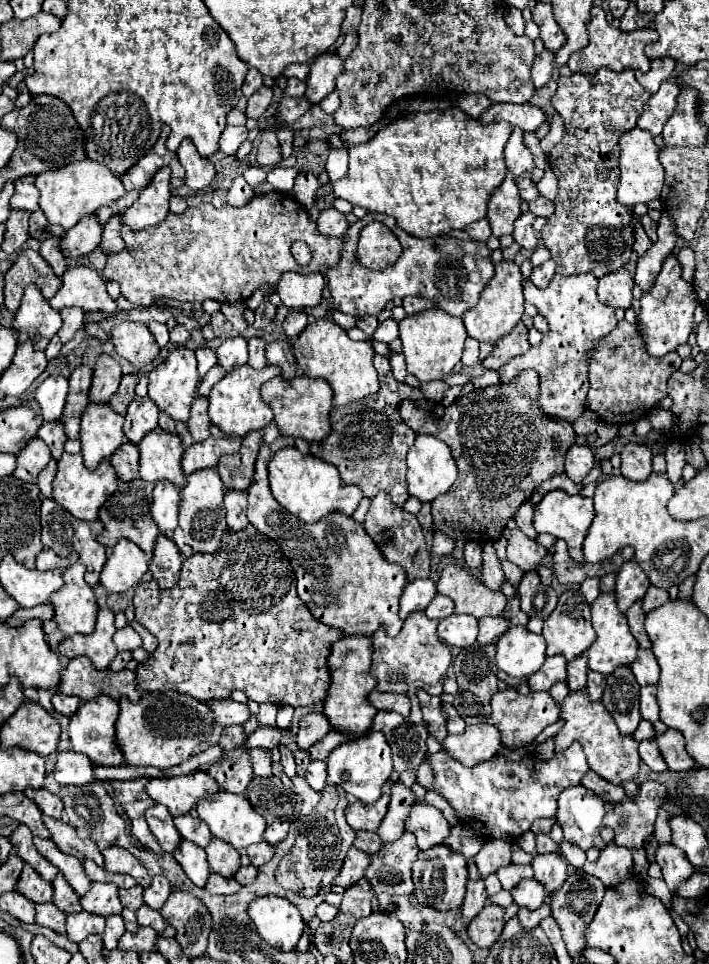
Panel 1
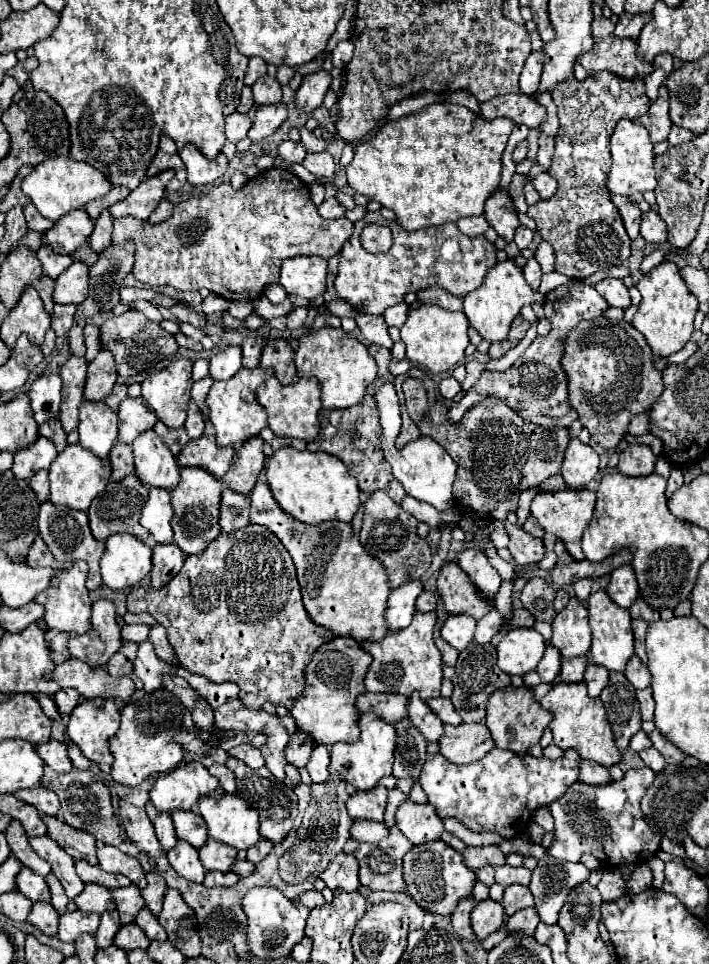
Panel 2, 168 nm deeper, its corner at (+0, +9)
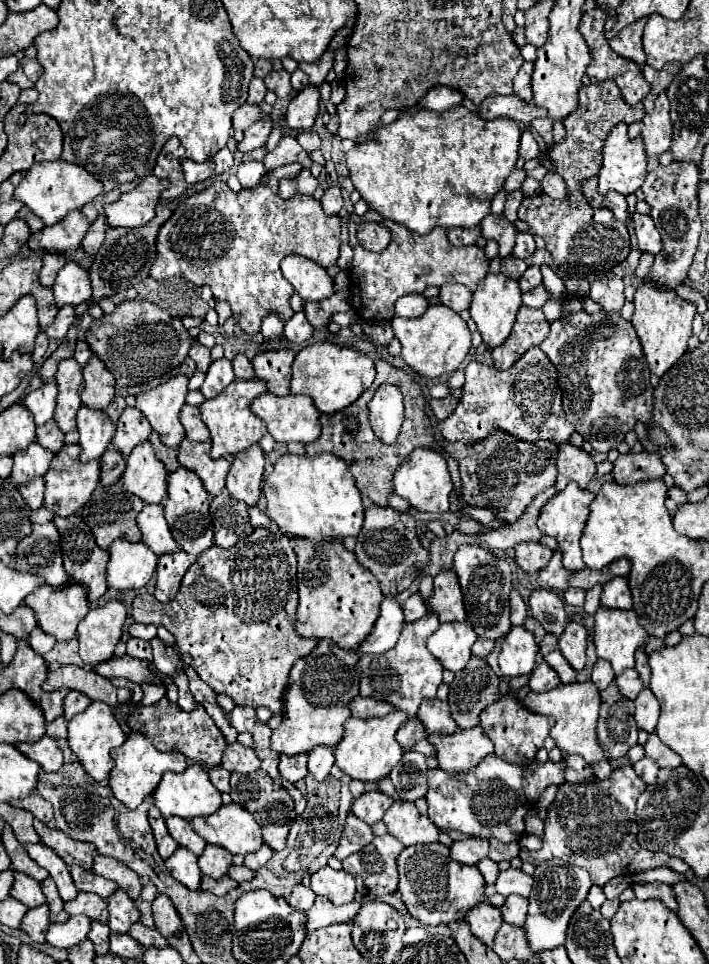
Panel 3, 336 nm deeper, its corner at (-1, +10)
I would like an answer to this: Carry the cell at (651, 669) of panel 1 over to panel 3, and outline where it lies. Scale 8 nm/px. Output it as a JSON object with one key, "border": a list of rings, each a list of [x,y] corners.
{"border":[[[626,669],[622,675],[616,677],[616,683],[620,687],[620,693],[624,693],[628,699],[634,699],[644,689],[644,683],[640,681],[636,669]]]}

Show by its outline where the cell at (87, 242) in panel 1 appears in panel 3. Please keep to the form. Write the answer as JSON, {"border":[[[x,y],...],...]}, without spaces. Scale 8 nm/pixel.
{"border":[[[80,211],[68,213],[60,223],[44,227],[38,233],[32,233],[28,239],[28,247],[34,251],[58,251],[68,253],[76,251],[90,229],[90,223]]]}

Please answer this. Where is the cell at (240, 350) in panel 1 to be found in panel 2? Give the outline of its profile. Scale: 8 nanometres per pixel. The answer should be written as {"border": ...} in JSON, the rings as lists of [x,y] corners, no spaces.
{"border":[[[227,346],[211,358],[209,376],[213,380],[229,380],[231,376],[237,374],[239,368],[241,368],[241,348],[239,346]]]}

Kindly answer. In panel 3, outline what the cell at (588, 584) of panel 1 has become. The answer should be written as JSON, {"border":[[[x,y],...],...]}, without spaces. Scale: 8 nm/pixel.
{"border":[[[570,587],[570,589],[564,593],[566,603],[570,603],[570,605],[574,605],[574,607],[582,607],[582,605],[584,605],[584,597],[586,597],[586,591],[584,591],[584,589],[576,589],[576,587]]]}

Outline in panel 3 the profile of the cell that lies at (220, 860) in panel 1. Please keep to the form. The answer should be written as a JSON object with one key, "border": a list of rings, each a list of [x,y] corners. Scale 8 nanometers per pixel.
{"border":[[[206,845],[204,853],[198,857],[198,865],[204,875],[220,879],[228,873],[228,867],[232,865],[232,853],[228,853],[220,845]]]}

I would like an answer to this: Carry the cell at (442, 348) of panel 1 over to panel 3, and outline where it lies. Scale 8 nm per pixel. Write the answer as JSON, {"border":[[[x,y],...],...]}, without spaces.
{"border":[[[430,305],[426,309],[426,313],[416,319],[394,317],[392,327],[394,327],[396,339],[400,339],[400,343],[402,343],[404,361],[414,371],[418,371],[420,375],[430,377],[430,379],[454,373],[472,347],[472,333],[470,333],[466,321],[444,305]]]}

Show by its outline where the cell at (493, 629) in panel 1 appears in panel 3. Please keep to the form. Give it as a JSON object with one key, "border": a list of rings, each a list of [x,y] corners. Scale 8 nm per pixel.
{"border":[[[478,637],[478,641],[472,645],[472,655],[478,655],[478,657],[486,657],[494,647],[494,641],[492,639],[486,639],[486,637]]]}

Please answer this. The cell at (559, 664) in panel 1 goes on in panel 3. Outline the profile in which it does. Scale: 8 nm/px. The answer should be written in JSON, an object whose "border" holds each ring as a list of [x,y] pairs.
{"border":[[[542,661],[532,673],[530,673],[530,681],[528,681],[528,687],[536,693],[540,691],[550,691],[554,687],[560,685],[560,679],[558,679],[558,673],[546,665],[546,661]]]}

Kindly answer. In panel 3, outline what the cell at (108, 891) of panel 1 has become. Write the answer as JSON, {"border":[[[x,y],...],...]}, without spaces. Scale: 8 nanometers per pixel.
{"border":[[[78,893],[78,897],[74,901],[68,901],[64,907],[70,915],[88,915],[94,921],[108,923],[106,899],[96,893]]]}

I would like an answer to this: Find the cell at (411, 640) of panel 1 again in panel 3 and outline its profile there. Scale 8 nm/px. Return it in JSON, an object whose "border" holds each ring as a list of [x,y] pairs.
{"border":[[[428,613],[426,617],[406,623],[402,629],[402,635],[398,643],[386,651],[380,657],[372,657],[370,661],[362,659],[358,661],[358,669],[362,671],[362,683],[360,683],[360,695],[372,697],[378,701],[388,701],[396,705],[398,709],[406,711],[410,717],[416,715],[422,699],[434,699],[436,689],[442,683],[442,663],[428,651],[426,639],[440,627],[440,621],[436,615]]]}

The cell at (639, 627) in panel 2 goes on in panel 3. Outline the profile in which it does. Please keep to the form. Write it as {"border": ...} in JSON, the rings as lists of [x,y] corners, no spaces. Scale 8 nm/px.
{"border":[[[644,647],[636,651],[636,671],[640,673],[640,679],[644,681],[644,685],[648,687],[648,681],[650,681],[650,665],[648,665],[648,655],[646,655]]]}

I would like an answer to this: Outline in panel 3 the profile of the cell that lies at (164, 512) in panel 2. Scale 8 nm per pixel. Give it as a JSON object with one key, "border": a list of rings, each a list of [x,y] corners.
{"border":[[[152,503],[152,505],[144,505],[144,509],[140,511],[140,515],[136,517],[136,523],[142,531],[142,541],[156,553],[156,555],[164,555],[164,553],[172,553],[178,549],[168,523],[164,519],[164,507],[160,503]]]}

